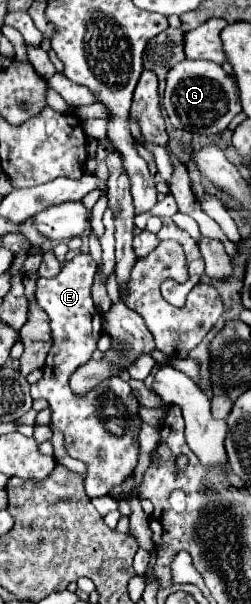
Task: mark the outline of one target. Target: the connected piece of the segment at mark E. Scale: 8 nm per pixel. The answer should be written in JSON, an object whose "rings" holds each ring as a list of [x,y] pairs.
{"rings":[[[80,253],[68,263],[64,263],[60,275],[52,279],[38,279],[36,301],[48,313],[54,345],[46,357],[44,377],[32,385],[32,399],[46,399],[52,411],[52,429],[60,429],[64,433],[68,455],[86,463],[86,495],[102,497],[108,495],[118,483],[124,483],[128,475],[134,471],[138,463],[138,431],[140,431],[140,415],[138,401],[132,395],[132,389],[126,381],[114,377],[102,383],[98,391],[90,391],[84,399],[76,399],[76,395],[68,387],[70,375],[88,359],[96,349],[96,343],[102,333],[102,315],[98,313],[92,301],[92,281],[94,281],[96,261]]]}

